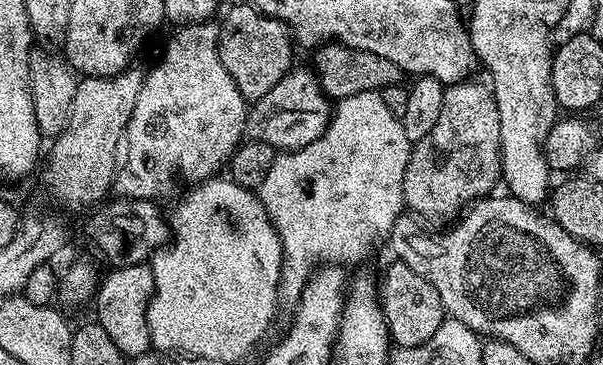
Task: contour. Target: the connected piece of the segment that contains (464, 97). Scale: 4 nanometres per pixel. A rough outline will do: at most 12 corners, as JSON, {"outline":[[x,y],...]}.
{"outline":[[443,90],[414,142],[403,203],[456,220],[501,181],[495,94]]}

